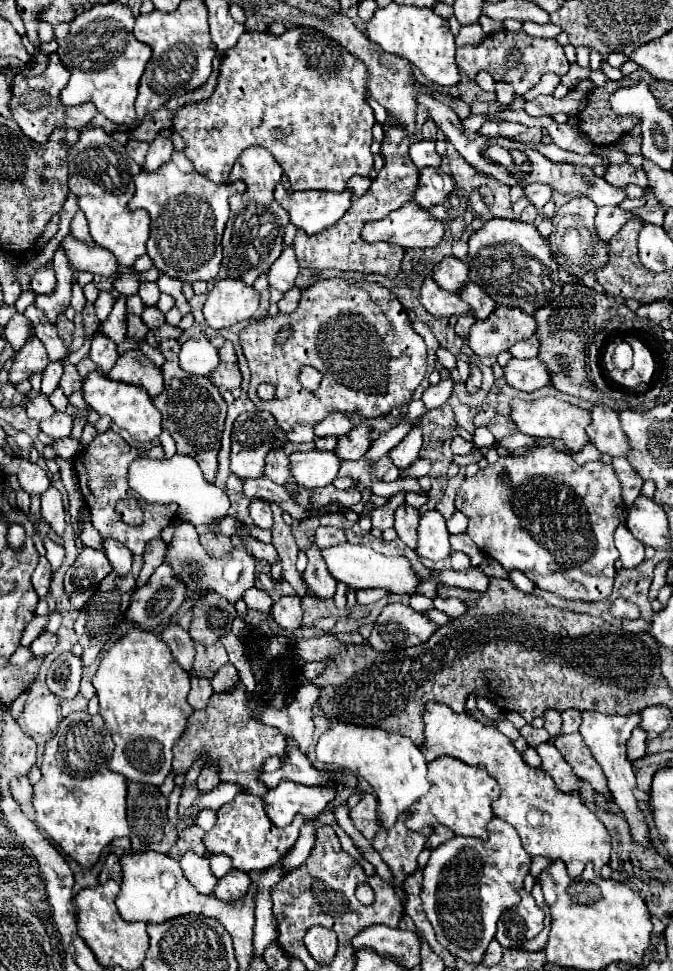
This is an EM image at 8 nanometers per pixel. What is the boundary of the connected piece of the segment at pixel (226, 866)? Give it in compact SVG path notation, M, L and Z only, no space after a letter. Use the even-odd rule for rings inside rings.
M214 854L210 858L210 864L212 864L212 872L214 872L216 878L222 878L222 876L226 876L232 870L232 862L224 854Z

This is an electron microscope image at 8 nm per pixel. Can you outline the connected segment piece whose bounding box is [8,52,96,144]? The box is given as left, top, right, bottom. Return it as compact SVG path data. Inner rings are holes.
M56 52L48 56L48 66L46 66L44 74L34 76L34 78L26 78L22 74L14 76L12 100L10 100L8 108L12 112L12 118L20 126L20 130L30 140L34 140L38 144L44 144L56 128L82 130L96 116L96 106L94 104L82 104L82 106L74 106L74 108L68 108L68 106L60 104L60 92L66 86L69 76L70 73L60 64L60 58L56 56Z

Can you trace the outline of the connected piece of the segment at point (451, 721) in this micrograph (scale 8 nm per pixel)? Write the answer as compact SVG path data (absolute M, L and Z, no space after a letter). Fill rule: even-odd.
M436 702L426 704L422 720L424 720L424 742L420 744L420 750L426 758L426 762L430 762L438 756L452 756L452 758L458 758L458 760L472 764L472 766L484 766L486 772L500 786L500 798L496 802L492 802L494 816L502 818L504 822L510 822L516 828L516 832L524 844L524 850L530 856L544 856L552 862L562 860L566 864L568 874L574 878L582 874L586 864L592 864L594 872L600 874L598 870L610 862L610 848L612 848L610 834L604 828L604 824L598 820L598 816L586 804L582 804L578 794L560 792L556 788L554 780L544 770L536 770L536 768L530 768L528 764L524 764L522 756L516 752L510 738L506 738L502 732L498 732L492 724L482 724L480 720L476 720L468 712L456 714L456 712L452 712L452 708L444 706L444 704L436 704Z

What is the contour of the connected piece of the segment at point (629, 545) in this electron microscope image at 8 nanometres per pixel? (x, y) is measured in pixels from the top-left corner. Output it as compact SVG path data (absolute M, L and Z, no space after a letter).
M624 524L616 530L616 548L624 568L636 568L644 560L644 546L628 532L628 528L624 528Z

